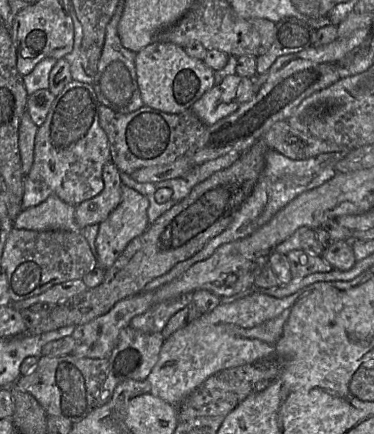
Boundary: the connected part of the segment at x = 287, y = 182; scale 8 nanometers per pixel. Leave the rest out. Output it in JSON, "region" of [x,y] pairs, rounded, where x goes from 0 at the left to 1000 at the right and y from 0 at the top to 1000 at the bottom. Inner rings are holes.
{"region":[[[717,343],[709,357],[709,382],[674,445],[647,468],[615,518],[586,541],[567,548],[548,569],[511,594],[471,608],[452,627],[398,650],[382,671],[430,661],[479,638],[519,608],[556,597],[588,567],[655,548],[701,518],[711,516],[746,484],[802,447],[853,431],[882,415],[898,399],[896,380],[920,353],[874,350],[818,366],[778,366],[765,357]]]}

